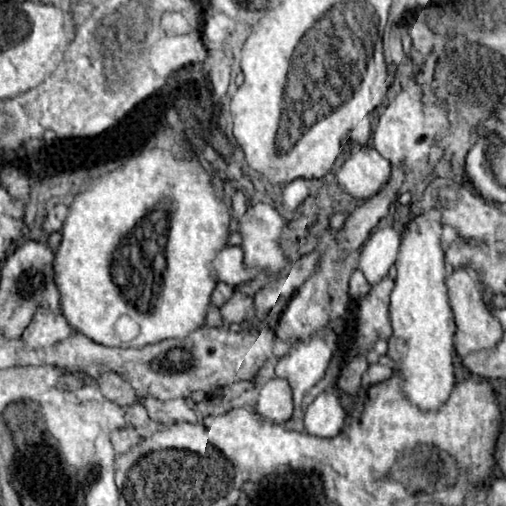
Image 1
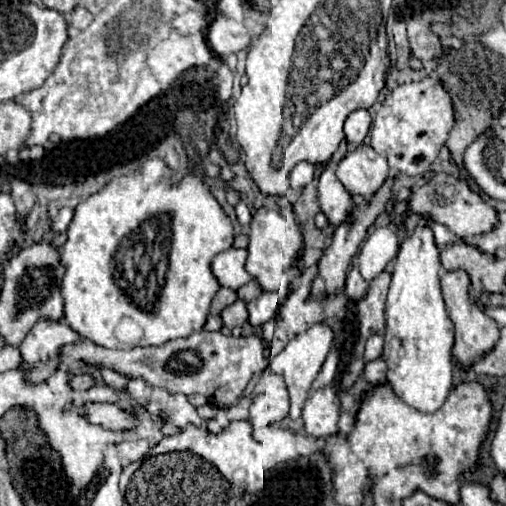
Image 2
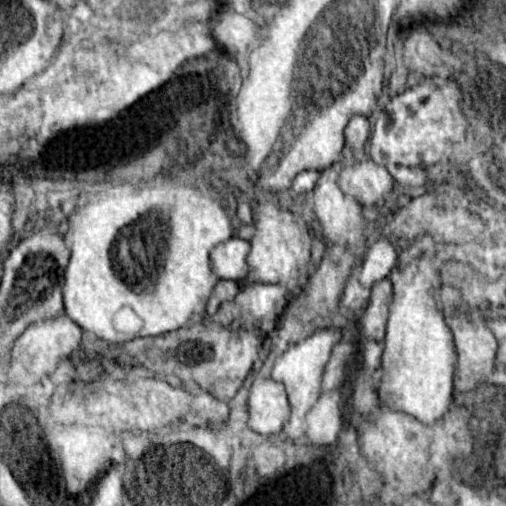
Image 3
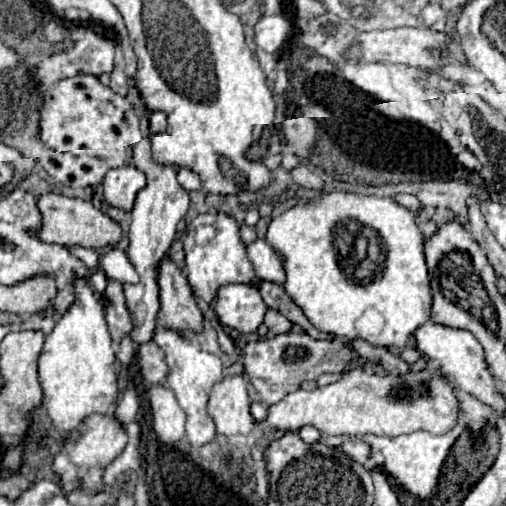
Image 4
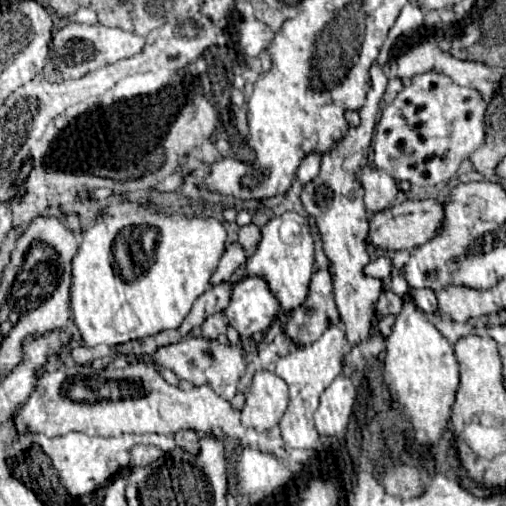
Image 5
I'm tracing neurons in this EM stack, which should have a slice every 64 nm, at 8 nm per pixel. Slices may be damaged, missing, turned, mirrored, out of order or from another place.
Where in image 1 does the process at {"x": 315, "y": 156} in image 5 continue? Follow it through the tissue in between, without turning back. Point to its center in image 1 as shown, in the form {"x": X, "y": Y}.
{"x": 295, "y": 193}

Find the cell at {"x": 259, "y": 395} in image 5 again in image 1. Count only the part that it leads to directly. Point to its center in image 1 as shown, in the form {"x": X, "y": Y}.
{"x": 275, "y": 402}

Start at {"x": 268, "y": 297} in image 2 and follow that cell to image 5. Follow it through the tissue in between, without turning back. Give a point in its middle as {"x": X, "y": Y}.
{"x": 252, "y": 308}

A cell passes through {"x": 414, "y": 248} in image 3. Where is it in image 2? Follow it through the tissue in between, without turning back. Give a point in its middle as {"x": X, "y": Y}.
{"x": 443, "y": 239}

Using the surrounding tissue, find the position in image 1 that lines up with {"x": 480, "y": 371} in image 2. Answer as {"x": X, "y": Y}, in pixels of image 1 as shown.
{"x": 483, "y": 373}

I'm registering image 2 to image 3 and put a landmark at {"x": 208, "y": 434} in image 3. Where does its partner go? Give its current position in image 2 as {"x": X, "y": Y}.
{"x": 208, "y": 443}

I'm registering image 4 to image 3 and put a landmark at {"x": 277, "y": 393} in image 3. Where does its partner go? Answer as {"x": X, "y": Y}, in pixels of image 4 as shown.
{"x": 219, "y": 395}

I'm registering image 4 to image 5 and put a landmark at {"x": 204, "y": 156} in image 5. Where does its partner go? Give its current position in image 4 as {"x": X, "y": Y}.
{"x": 292, "y": 158}

